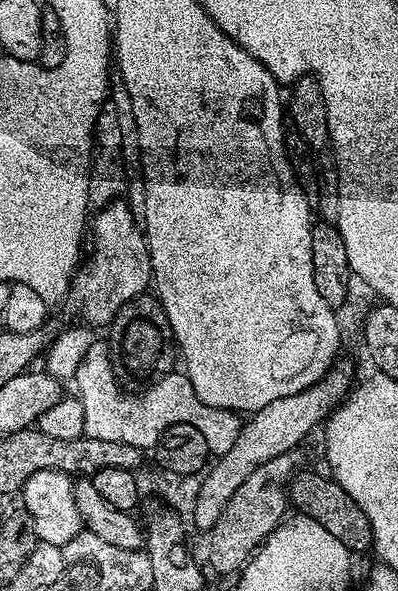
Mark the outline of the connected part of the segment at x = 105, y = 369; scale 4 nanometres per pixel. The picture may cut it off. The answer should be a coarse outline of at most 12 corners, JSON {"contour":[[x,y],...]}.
{"contour":[[95,340],[72,379],[83,435],[154,448],[179,422],[211,455],[231,451],[243,419],[204,404],[185,373],[125,394]]}

